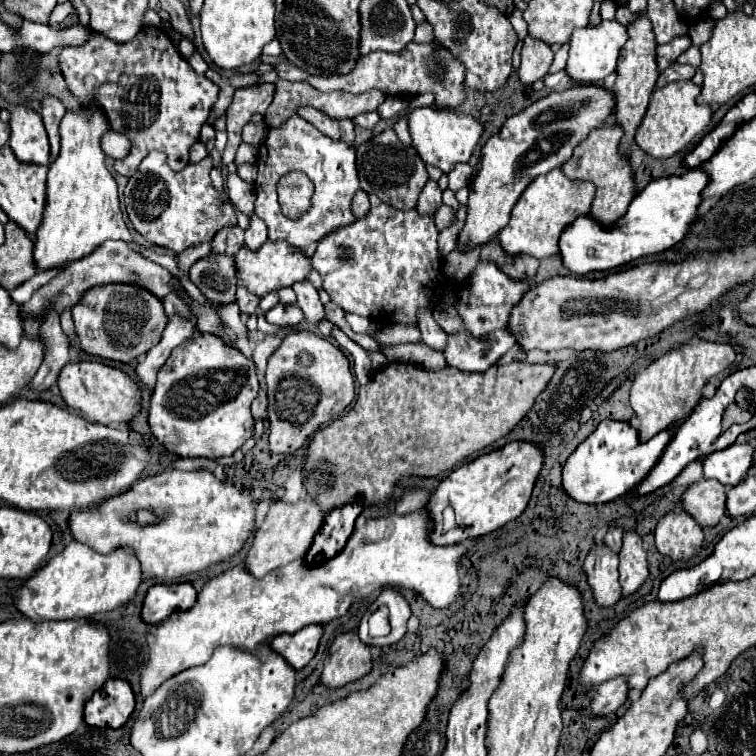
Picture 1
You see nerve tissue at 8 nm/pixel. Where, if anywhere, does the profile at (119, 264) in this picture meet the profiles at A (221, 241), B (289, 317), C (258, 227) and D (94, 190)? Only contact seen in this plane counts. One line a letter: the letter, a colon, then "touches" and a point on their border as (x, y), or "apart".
A: apart
B: apart
C: apart
D: touches (97, 247)

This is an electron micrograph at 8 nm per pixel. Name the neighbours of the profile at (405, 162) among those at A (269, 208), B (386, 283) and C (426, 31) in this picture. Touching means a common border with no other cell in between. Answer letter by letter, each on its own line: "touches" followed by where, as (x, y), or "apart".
A: touches (356, 168)
B: touches (395, 207)
C: apart

